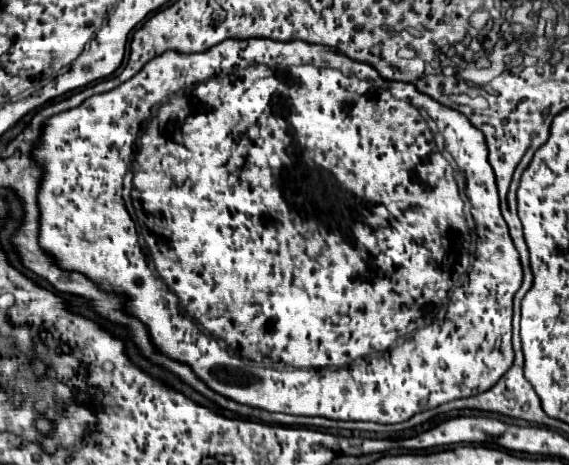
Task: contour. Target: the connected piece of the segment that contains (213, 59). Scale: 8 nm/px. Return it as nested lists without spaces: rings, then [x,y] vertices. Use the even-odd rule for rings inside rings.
[[[226,39],[226,41],[224,41],[224,43],[218,43],[218,45],[214,45],[214,47],[210,47],[210,49],[208,49],[208,51],[204,51],[204,53],[178,53],[178,51],[166,51],[166,53],[164,53],[164,55],[158,55],[158,57],[154,57],[154,59],[152,59],[152,61],[148,61],[148,63],[146,63],[146,65],[144,65],[144,67],[142,67],[142,69],[140,69],[140,71],[138,71],[138,73],[136,73],[136,75],[134,75],[134,77],[132,77],[132,79],[130,79],[130,81],[126,81],[126,83],[122,83],[122,85],[120,85],[120,87],[116,87],[116,89],[112,89],[112,91],[108,91],[108,93],[102,93],[102,95],[94,95],[94,97],[90,97],[90,99],[86,99],[86,101],[84,101],[84,103],[82,103],[82,105],[78,105],[78,107],[74,107],[74,109],[68,109],[68,111],[62,111],[62,113],[58,113],[58,115],[54,115],[54,117],[50,117],[50,119],[46,119],[46,121],[44,121],[44,125],[42,125],[42,129],[40,129],[40,139],[38,139],[38,143],[34,143],[34,147],[32,147],[32,149],[34,149],[34,151],[32,151],[32,159],[34,159],[34,161],[36,161],[36,163],[38,163],[38,167],[42,167],[42,177],[40,177],[40,187],[38,187],[38,195],[36,195],[36,197],[38,197],[38,209],[40,209],[40,233],[38,233],[38,245],[40,245],[40,249],[42,249],[42,251],[44,251],[44,253],[46,253],[46,255],[52,255],[52,257],[54,257],[54,259],[56,259],[56,265],[58,265],[58,269],[62,269],[62,271],[76,271],[76,273],[82,273],[82,275],[84,275],[84,277],[88,277],[88,279],[90,279],[90,281],[92,281],[92,283],[96,283],[96,285],[98,285],[98,289],[100,289],[100,291],[104,291],[104,293],[114,293],[114,295],[120,295],[120,297],[124,297],[124,311],[126,311],[126,313],[128,313],[128,315],[132,315],[132,317],[136,317],[136,319],[138,319],[138,321],[142,321],[142,323],[144,323],[144,327],[146,327],[146,331],[148,331],[148,335],[150,335],[150,341],[152,341],[152,345],[154,345],[154,347],[156,347],[156,351],[158,351],[158,353],[162,353],[162,355],[166,355],[166,357],[168,357],[168,359],[174,359],[174,361],[178,361],[178,363],[184,363],[184,365],[188,365],[188,367],[190,367],[190,369],[192,369],[192,371],[194,371],[194,375],[196,375],[196,377],[198,377],[198,379],[200,379],[200,381],[204,381],[204,383],[206,383],[206,385],[208,385],[208,387],[210,387],[210,389],[212,389],[212,391],[216,391],[216,393],[218,393],[218,395],[222,395],[222,397],[228,397],[228,399],[232,399],[232,401],[236,401],[236,403],[242,403],[242,405],[250,405],[250,407],[258,407],[258,409],[264,409],[264,411],[270,411],[270,413],[290,413],[290,415],[308,415],[308,417],[326,417],[326,419],[338,419],[338,421],[372,421],[372,423],[390,423],[390,425],[394,425],[394,423],[402,423],[402,421],[406,421],[406,419],[410,419],[410,417],[412,417],[412,415],[416,415],[416,413],[422,413],[422,411],[426,411],[426,409],[434,409],[434,407],[438,407],[438,405],[442,405],[442,403],[448,403],[448,401],[454,401],[454,399],[462,399],[462,397],[472,397],[472,395],[478,395],[478,393],[484,393],[484,391],[486,391],[486,389],[490,389],[490,387],[492,387],[492,385],[496,385],[496,381],[498,381],[498,379],[500,379],[500,377],[502,377],[502,375],[504,375],[504,373],[506,373],[506,371],[508,371],[508,369],[510,369],[510,367],[512,367],[512,363],[514,363],[514,351],[512,351],[512,299],[514,299],[514,295],[516,295],[516,291],[518,291],[518,289],[520,289],[520,285],[522,285],[522,265],[520,265],[520,257],[518,257],[518,251],[516,251],[516,247],[514,247],[514,243],[512,243],[512,237],[510,237],[510,233],[508,233],[508,227],[506,227],[506,221],[504,221],[504,219],[502,219],[502,213],[500,213],[500,205],[498,205],[498,189],[496,189],[496,183],[494,183],[494,173],[492,173],[492,167],[490,167],[490,163],[488,163],[488,147],[486,147],[486,141],[484,141],[484,135],[482,135],[482,131],[478,131],[478,129],[476,129],[476,127],[474,127],[474,125],[472,125],[472,123],[470,123],[470,121],[468,121],[468,119],[466,119],[466,117],[464,117],[464,115],[462,115],[462,113],[460,113],[460,111],[456,111],[456,109],[452,109],[452,107],[446,107],[446,105],[442,105],[442,103],[438,103],[438,101],[436,101],[436,99],[432,99],[432,97],[428,97],[428,95],[424,95],[424,93],[420,93],[420,91],[418,91],[418,89],[416,89],[416,85],[412,85],[412,83],[402,83],[402,81],[386,81],[386,79],[382,79],[382,77],[380,77],[380,75],[378,75],[378,71],[366,71],[366,67],[362,67],[362,79],[358,79],[358,77],[354,77],[354,75],[346,75],[346,73],[342,73],[342,71],[340,71],[340,69],[336,69],[336,67],[334,67],[334,63],[330,63],[330,51],[326,51],[326,47],[324,47],[324,45],[312,45],[312,43],[306,43],[306,41],[286,41],[286,43],[278,43],[278,41],[272,41],[272,39]],[[278,53],[284,53],[284,65],[290,65],[290,67],[274,67],[274,65],[276,65],[276,61],[272,61],[272,57],[274,57],[274,55],[278,55]],[[418,109],[424,109],[424,111],[426,111],[426,113],[428,113],[428,115],[430,115],[430,117],[432,117],[432,119],[434,119],[434,121],[436,121],[436,125],[438,125],[438,129],[440,129],[440,131],[442,131],[442,135],[444,135],[444,139],[446,139],[446,151],[448,151],[448,153],[450,153],[450,155],[452,155],[452,157],[454,157],[454,159],[456,159],[456,163],[458,163],[458,165],[460,165],[460,167],[462,167],[462,171],[464,171],[464,175],[466,175],[466,195],[468,195],[468,199],[470,199],[470,205],[472,205],[472,217],[474,217],[474,231],[478,231],[478,253],[476,253],[476,261],[474,261],[474,267],[472,267],[472,269],[470,269],[470,275],[466,275],[466,281],[464,281],[464,283],[462,283],[462,287],[456,287],[456,289],[454,289],[454,293],[452,293],[452,303],[446,303],[446,301],[448,301],[448,291],[450,291],[450,289],[452,289],[452,287],[454,287],[454,271],[456,271],[456,269],[464,269],[464,265],[466,265],[466,259],[468,259],[468,261],[470,261],[470,257],[472,257],[472,251],[464,251],[464,241],[466,241],[466,239],[468,239],[468,235],[466,235],[466,233],[468,233],[468,225],[466,225],[466,217],[464,217],[464,201],[462,201],[462,197],[460,197],[460,189],[458,189],[458,183],[456,183],[456,179],[454,179],[454,169],[452,169],[452,165],[450,165],[450,163],[448,163],[448,161],[446,161],[446,159],[444,159],[444,155],[442,155],[442,153],[440,153],[440,151],[438,151],[438,149],[436,149],[436,141],[434,141],[434,135],[432,135],[432,129],[430,129],[430,127],[428,127],[428,123],[426,123],[426,119],[424,119],[424,117],[422,117],[422,115],[420,115],[420,111],[418,111]],[[144,119],[148,119],[148,121],[146,121],[146,125],[144,125],[144,127],[142,127],[142,131],[140,131],[140,123],[142,123],[142,121],[144,121]],[[138,131],[140,131],[140,139],[138,139],[138,149],[136,149],[136,155],[134,155],[134,163],[132,163],[132,143],[134,143],[134,139],[136,139],[136,135],[138,135]],[[246,143],[252,143],[252,151],[250,151],[250,153],[252,153],[252,165],[250,165],[250,159],[246,159],[246,157],[250,157],[250,155],[248,155],[248,151],[246,151],[246,149],[248,149],[248,147],[250,147],[250,145],[246,145]],[[130,167],[132,167],[132,171],[134,171],[134,179],[132,179],[132,191],[130,191],[130,197],[132,197],[132,203],[134,203],[134,209],[136,209],[136,217],[134,217],[134,219],[136,219],[136,225],[138,225],[138,233],[140,233],[140,237],[142,237],[142,241],[144,241],[144,249],[146,249],[146,253],[148,253],[148,257],[150,257],[150,259],[152,259],[152,263],[154,263],[154,267],[156,267],[156,273],[158,273],[158,275],[154,275],[154,271],[152,271],[152,269],[150,269],[150,265],[148,265],[148,261],[146,261],[146,253],[144,253],[144,251],[142,251],[142,249],[140,249],[140,243],[138,243],[138,233],[136,233],[136,225],[134,225],[134,221],[132,221],[132,217],[130,217],[130,215],[128,215],[128,211],[126,211],[126,207],[124,207],[124,201],[122,201],[122,179],[124,179],[124,175],[126,175],[126,171],[128,171],[128,169],[130,169]],[[158,277],[160,277],[160,279],[162,279],[162,281],[164,281],[164,283],[166,283],[166,287],[168,287],[168,289],[170,289],[170,291],[172,291],[172,293],[174,293],[174,295],[176,295],[176,297],[178,297],[178,299],[174,299],[174,295],[170,295],[170,291],[166,291],[166,287],[162,287],[162,283],[158,283]],[[178,301],[180,301],[180,303],[182,303],[182,311],[184,311],[184,315],[188,315],[188,317],[194,317],[194,319],[196,319],[196,321],[198,321],[198,323],[200,323],[200,325],[202,325],[202,329],[204,329],[204,331],[206,331],[206,333],[208,333],[208,335],[210,335],[210,337],[216,337],[216,339],[208,339],[208,335],[204,335],[204,333],[202,333],[202,331],[200,331],[200,329],[198,329],[198,327],[196,327],[196,325],[194,325],[194,323],[192,323],[192,321],[190,321],[190,319],[188,319],[188,317],[184,317],[184,315],[178,315]],[[428,325],[434,325],[434,333],[426,333],[426,331],[424,331],[424,333],[420,333],[420,329],[424,329],[424,327],[428,327]]]

